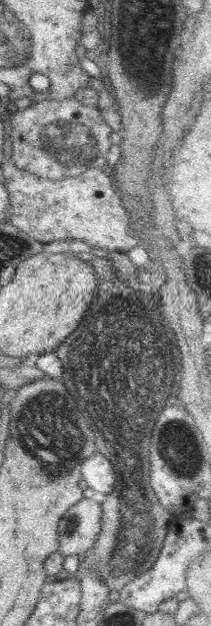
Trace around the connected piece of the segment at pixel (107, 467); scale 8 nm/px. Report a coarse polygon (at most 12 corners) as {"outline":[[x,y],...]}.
{"outline":[[98,452],[81,464],[80,474],[98,498],[117,484],[111,462]]}

